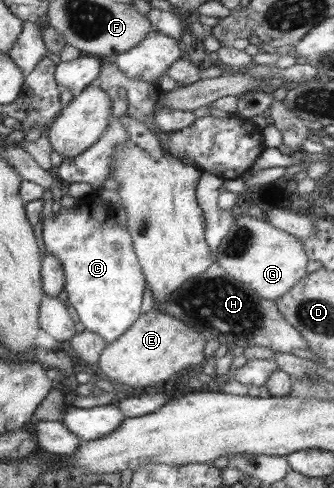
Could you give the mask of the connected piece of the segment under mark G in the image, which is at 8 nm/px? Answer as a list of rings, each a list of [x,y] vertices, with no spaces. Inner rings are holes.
[[[248,214],[235,218],[230,234],[214,250],[216,263],[247,287],[255,288],[264,299],[275,300],[287,294],[295,283],[306,278],[307,256],[302,239],[283,232]]]

